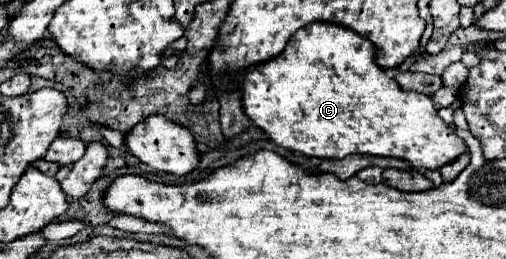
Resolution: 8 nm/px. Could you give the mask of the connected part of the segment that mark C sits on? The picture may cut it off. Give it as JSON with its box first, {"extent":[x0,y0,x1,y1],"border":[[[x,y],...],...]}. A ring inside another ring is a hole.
{"extent":[243,23,467,171],"border":[[[311,23],[299,29],[281,55],[247,69],[243,77],[243,109],[277,145],[307,157],[341,159],[353,153],[367,153],[405,159],[409,167],[425,171],[439,169],[467,151],[465,141],[437,115],[431,97],[415,91],[401,91],[397,81],[387,77],[387,73],[373,63],[373,43],[333,23]]]}

